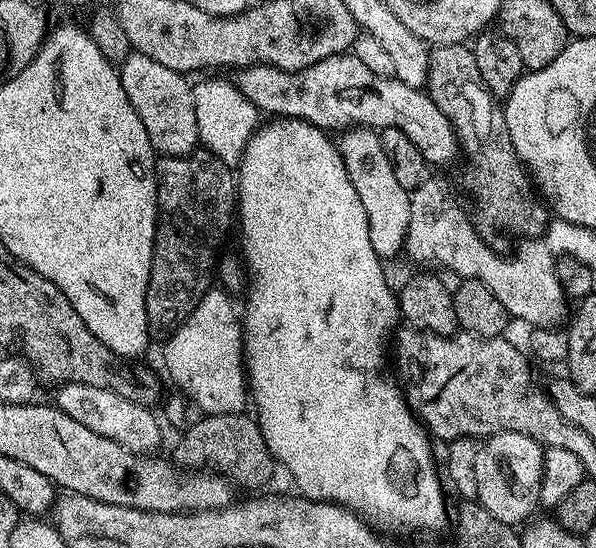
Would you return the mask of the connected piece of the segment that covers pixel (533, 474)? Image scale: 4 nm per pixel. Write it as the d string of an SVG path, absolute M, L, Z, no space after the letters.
M497 431L495 435L489 436L489 438L479 446L478 456L476 457L477 502L482 503L484 509L488 509L499 521L513 525L525 524L527 520L531 518L529 515L532 514L534 510L539 510L540 507L539 499L541 497L543 452L544 448L542 444L524 433Z

